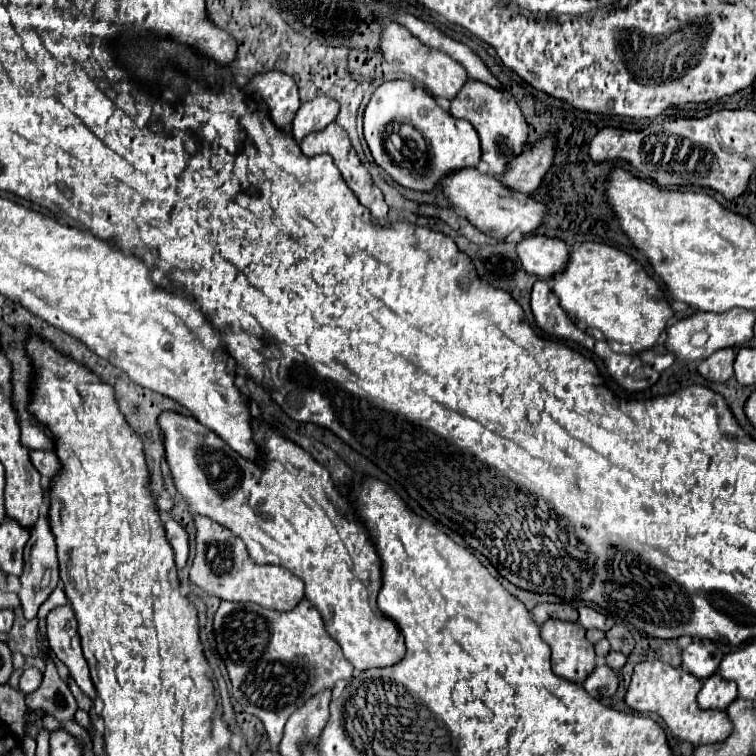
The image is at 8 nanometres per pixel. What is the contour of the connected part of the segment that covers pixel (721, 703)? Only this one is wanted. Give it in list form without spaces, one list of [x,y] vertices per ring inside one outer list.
[[[713,673],[701,685],[697,693],[697,703],[701,709],[727,709],[727,705],[737,697],[735,683],[723,681],[721,675]]]

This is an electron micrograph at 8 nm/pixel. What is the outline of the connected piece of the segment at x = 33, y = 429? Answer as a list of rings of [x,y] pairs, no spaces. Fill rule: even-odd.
[[[25,425],[21,429],[21,437],[27,443],[29,449],[47,449],[47,451],[55,451],[55,441],[53,437],[47,437],[43,427],[37,425]]]

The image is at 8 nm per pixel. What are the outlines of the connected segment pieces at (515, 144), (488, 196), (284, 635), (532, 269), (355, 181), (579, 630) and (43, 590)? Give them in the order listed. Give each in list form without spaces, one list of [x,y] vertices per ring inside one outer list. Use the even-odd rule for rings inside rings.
[[[469,79],[461,87],[461,91],[451,99],[449,113],[453,113],[459,119],[471,121],[471,125],[475,127],[475,131],[479,133],[479,139],[481,139],[483,161],[487,161],[489,171],[495,173],[495,177],[499,177],[499,173],[505,171],[505,165],[509,161],[513,161],[525,149],[527,123],[509,91],[499,91],[487,83]]]
[[[465,167],[461,171],[447,173],[441,179],[441,189],[449,203],[467,215],[471,225],[475,225],[479,231],[487,235],[493,235],[499,241],[515,229],[519,229],[521,233],[531,233],[541,225],[541,219],[545,215],[545,207],[541,207],[541,203],[537,203],[531,195],[513,193],[493,175],[485,175],[475,167]]]
[[[221,601],[215,617],[213,617],[213,635],[217,641],[217,651],[227,667],[231,679],[231,693],[239,701],[241,709],[259,717],[267,729],[269,749],[275,751],[281,737],[283,727],[293,711],[305,703],[311,695],[333,689],[337,679],[351,679],[353,665],[343,657],[343,651],[335,639],[331,639],[323,627],[321,613],[307,601],[299,601],[293,611],[271,611],[261,605],[245,605],[233,601]]]
[[[529,235],[517,243],[517,255],[527,273],[537,277],[553,277],[563,271],[569,259],[569,249],[557,237]]]
[[[331,123],[331,125],[327,125],[323,131],[313,133],[313,135],[307,135],[307,137],[303,139],[303,143],[301,143],[301,149],[303,149],[303,153],[305,153],[307,157],[315,157],[315,155],[321,155],[321,153],[331,155],[331,157],[333,157],[333,163],[335,163],[337,169],[343,173],[347,185],[349,185],[351,191],[357,195],[357,199],[371,211],[373,217],[377,217],[379,221],[387,219],[389,207],[387,207],[387,203],[385,203],[385,199],[383,199],[383,193],[381,193],[381,189],[373,183],[369,171],[361,165],[361,161],[359,161],[355,149],[351,147],[351,141],[349,141],[349,137],[347,137],[347,133],[345,133],[343,127],[339,127],[337,123]]]
[[[547,619],[541,625],[541,637],[551,647],[551,667],[553,667],[553,673],[563,677],[563,679],[567,679],[567,681],[571,681],[571,683],[579,683],[581,685],[585,681],[585,677],[595,667],[595,651],[593,651],[593,645],[585,637],[585,629],[579,623]]]
[[[39,515],[39,519],[31,527],[31,539],[25,545],[25,575],[21,575],[21,591],[19,591],[19,599],[27,619],[33,619],[37,615],[39,605],[57,587],[57,581],[59,581],[59,561],[57,561],[55,537],[49,525],[49,515]]]

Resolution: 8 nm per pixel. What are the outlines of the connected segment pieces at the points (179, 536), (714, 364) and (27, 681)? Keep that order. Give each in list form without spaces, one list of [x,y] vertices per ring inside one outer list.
[[[169,519],[169,521],[165,523],[165,531],[167,531],[167,541],[171,543],[171,547],[173,547],[173,551],[175,551],[175,565],[177,565],[177,569],[183,569],[185,563],[187,563],[187,557],[189,557],[187,533],[185,533],[185,529],[183,529],[177,521],[173,521],[173,519]]]
[[[719,349],[711,357],[699,363],[697,371],[711,383],[725,383],[733,377],[733,361],[735,351],[733,349]]]
[[[29,667],[23,671],[21,679],[19,679],[19,689],[23,693],[29,693],[29,691],[35,691],[39,685],[41,685],[41,671],[37,667]]]

